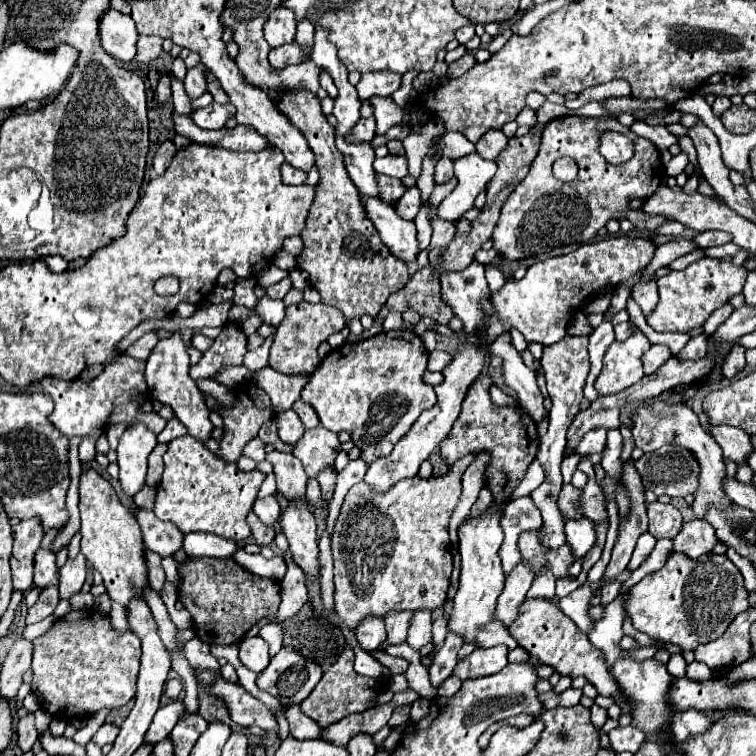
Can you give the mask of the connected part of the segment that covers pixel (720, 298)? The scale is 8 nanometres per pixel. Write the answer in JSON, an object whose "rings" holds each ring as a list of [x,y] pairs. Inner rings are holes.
{"rings":[[[701,258],[697,264],[687,266],[681,272],[671,272],[657,280],[659,286],[659,304],[657,310],[649,316],[649,326],[657,332],[689,332],[701,328],[713,310],[731,300],[731,296],[743,290],[747,278],[745,268],[737,268],[731,262]]]}

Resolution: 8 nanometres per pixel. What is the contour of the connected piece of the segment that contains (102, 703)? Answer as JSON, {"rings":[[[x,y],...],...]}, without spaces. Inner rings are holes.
{"rings":[[[95,608],[69,612],[67,616],[59,618],[47,634],[35,638],[33,644],[35,644],[35,652],[33,652],[31,690],[39,698],[41,708],[47,710],[53,718],[69,720],[69,716],[71,718],[91,716],[97,710],[103,710],[109,706],[119,708],[135,696],[141,657],[140,639],[133,632],[117,634],[111,628],[109,618],[103,618]]]}

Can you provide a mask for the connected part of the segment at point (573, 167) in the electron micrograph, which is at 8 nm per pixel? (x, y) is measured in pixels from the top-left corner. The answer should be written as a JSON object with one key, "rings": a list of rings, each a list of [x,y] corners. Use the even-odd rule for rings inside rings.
{"rings":[[[562,157],[557,160],[552,167],[554,176],[557,176],[559,180],[563,182],[571,182],[573,178],[576,178],[578,173],[578,167],[575,161],[570,157]]]}

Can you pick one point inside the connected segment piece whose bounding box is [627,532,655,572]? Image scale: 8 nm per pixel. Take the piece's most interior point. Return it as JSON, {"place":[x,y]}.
{"place":[644,547]}

